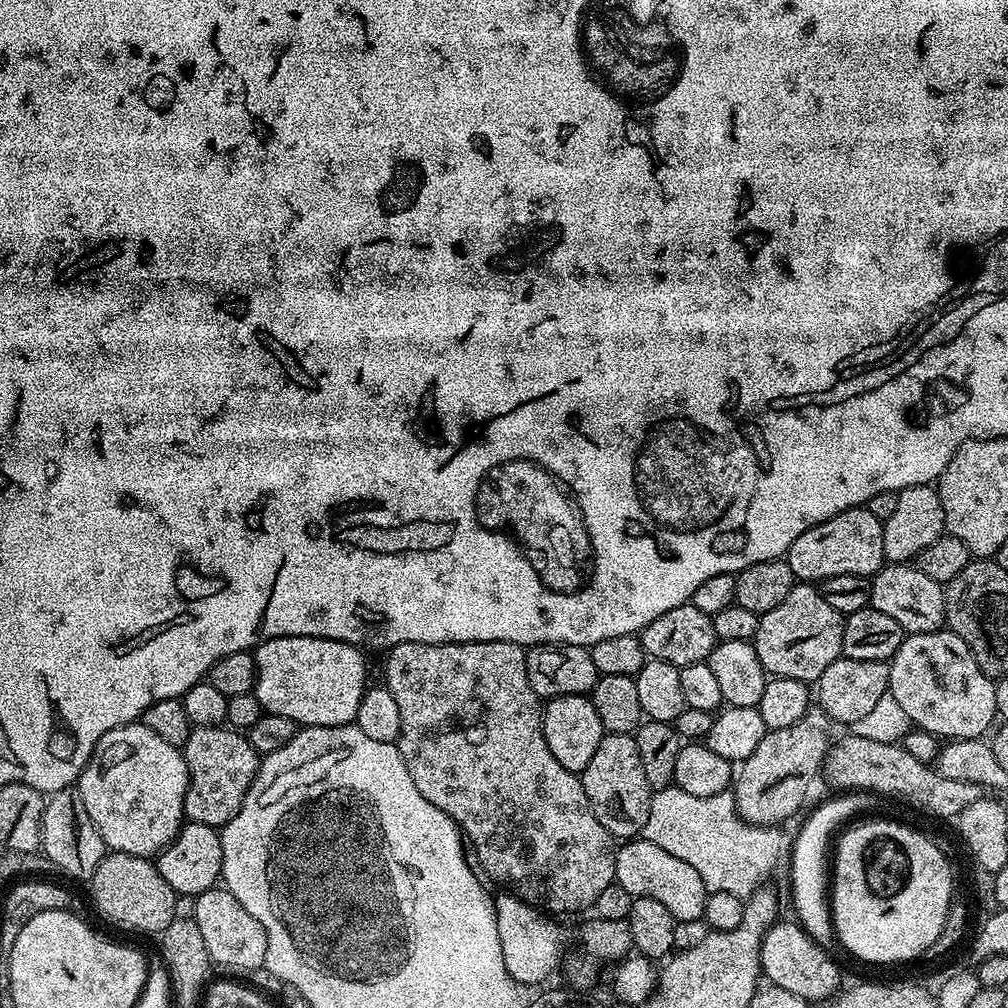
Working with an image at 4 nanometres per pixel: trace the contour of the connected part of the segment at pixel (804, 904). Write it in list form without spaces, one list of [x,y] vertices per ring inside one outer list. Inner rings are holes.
[[[848,790],[843,794],[836,794],[833,800],[818,805],[809,814],[808,821],[801,826],[800,833],[796,836],[796,845],[792,848],[792,900],[796,903],[795,919],[800,927],[821,946],[828,946],[828,943],[834,940],[830,900],[826,895],[824,855],[827,852],[829,855],[830,845],[837,833],[849,822],[857,819],[855,816],[864,808],[863,800],[866,800],[865,793]]]

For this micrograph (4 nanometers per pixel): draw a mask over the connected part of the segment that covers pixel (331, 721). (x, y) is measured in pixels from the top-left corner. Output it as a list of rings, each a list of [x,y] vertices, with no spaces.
[[[283,636],[257,644],[255,693],[265,713],[282,714],[298,726],[342,726],[355,721],[366,691],[365,653],[357,645],[321,636]]]

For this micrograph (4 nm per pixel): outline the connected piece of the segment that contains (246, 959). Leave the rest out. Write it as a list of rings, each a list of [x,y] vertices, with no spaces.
[[[217,886],[196,897],[194,919],[198,930],[202,930],[206,950],[217,965],[225,964],[226,967],[237,968],[240,972],[264,968],[268,945],[266,930],[258,922],[258,918],[254,918],[254,914],[246,911],[242,902],[238,902],[238,898],[234,898],[234,894],[230,894],[227,888]]]

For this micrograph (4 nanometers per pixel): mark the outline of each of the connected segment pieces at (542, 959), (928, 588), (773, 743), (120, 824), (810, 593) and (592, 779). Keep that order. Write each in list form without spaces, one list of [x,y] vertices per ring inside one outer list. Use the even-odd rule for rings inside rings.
[[[500,894],[504,896],[495,897],[494,907],[496,910],[496,921],[498,922],[498,942],[502,942],[502,958],[506,962],[506,970],[511,974],[513,980],[521,986],[527,984],[540,984],[560,964],[564,956],[564,948],[560,943],[564,936],[560,928],[555,924],[555,919],[549,918],[541,909],[535,908],[511,894]]]
[[[915,563],[886,564],[873,576],[870,582],[871,598],[869,605],[894,618],[905,633],[926,634],[938,632],[945,627],[944,619],[944,589],[945,585],[934,582],[934,578],[922,574]]]
[[[812,706],[794,726],[782,726],[782,730],[770,730],[765,734],[754,754],[739,765],[734,780],[736,810],[742,820],[756,825],[780,826],[799,810],[812,779],[824,765],[830,747],[828,727],[827,714],[819,706]]]
[[[142,722],[123,724],[102,734],[78,781],[82,806],[104,839],[105,849],[149,858],[163,852],[185,823],[187,789],[183,751],[158,738]]]
[[[808,582],[792,585],[790,594],[774,606],[774,610],[760,617],[760,625],[754,637],[756,653],[769,677],[781,676],[805,682],[814,682],[830,666],[840,659],[844,647],[845,617],[820,593],[819,587]]]
[[[626,732],[605,734],[602,742],[598,742],[598,750],[594,750],[594,758],[590,758],[590,766],[586,766],[579,777],[594,814],[612,837],[636,838],[641,835],[650,814],[654,790],[646,782],[635,735]]]

